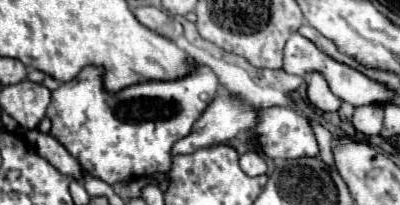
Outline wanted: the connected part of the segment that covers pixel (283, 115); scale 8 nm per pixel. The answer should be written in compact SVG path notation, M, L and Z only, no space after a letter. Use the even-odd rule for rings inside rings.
M273 106L273 108L257 108L257 128L253 128L257 138L259 150L265 152L269 158L287 160L287 158L303 158L317 154L317 142L313 136L307 118L297 114L289 106Z

